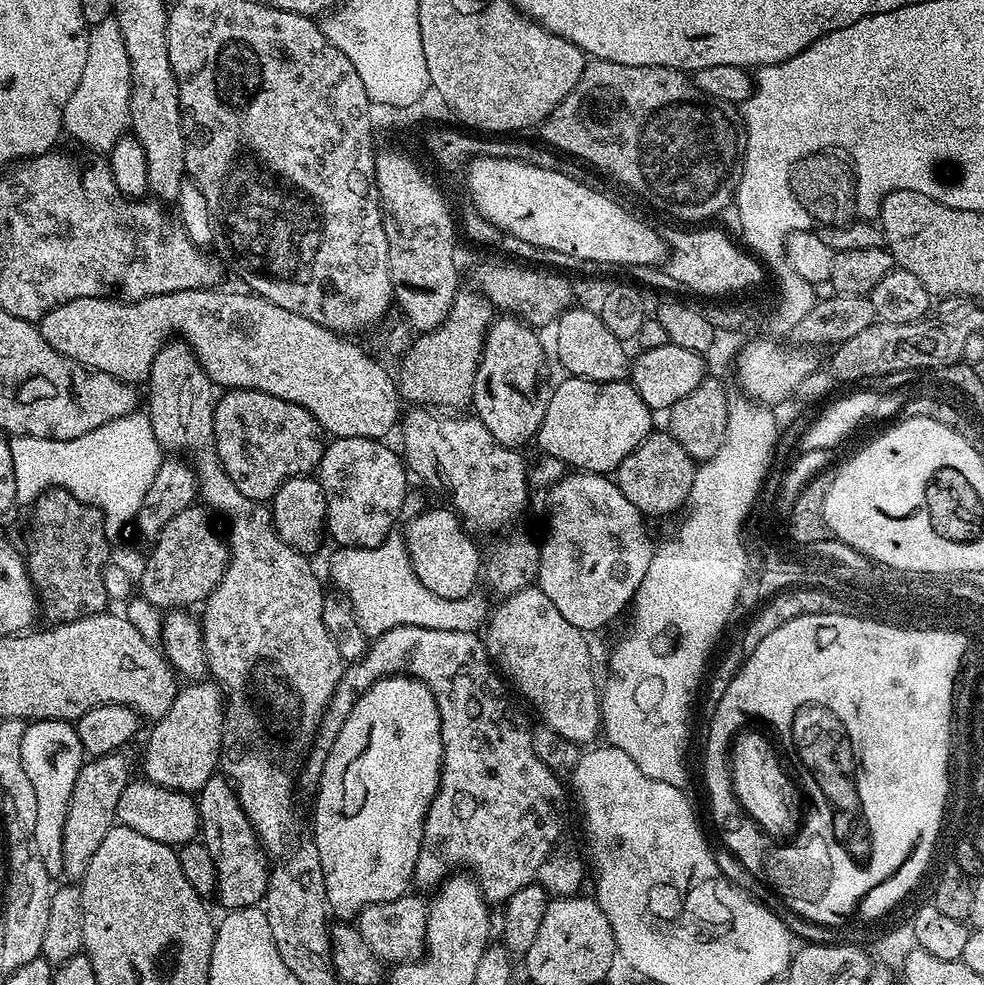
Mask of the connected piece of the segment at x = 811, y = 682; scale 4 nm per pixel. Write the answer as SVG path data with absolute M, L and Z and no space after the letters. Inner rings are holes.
M806 613L794 617L786 626L778 626L774 634L766 634L762 642L744 660L737 676L730 682L726 694L714 709L708 719L708 741L704 744L704 788L708 791L708 812L712 815L712 824L720 835L720 840L736 855L736 860L752 876L761 876L785 900L787 907L801 908L803 919L809 916L817 918L839 918L849 914L866 914L874 910L888 908L891 900L908 891L909 885L916 876L920 876L920 868L927 859L927 853L933 843L933 832L940 821L940 803L944 800L944 779L946 778L945 759L949 753L948 732L950 718L948 717L949 692L951 692L952 676L957 660L964 650L963 638L949 638L944 632L904 632L897 628L876 628L876 624L847 619L846 614ZM757 715L768 716L768 722L778 722L784 728L786 742L783 751L792 760L797 760L798 771L808 775L808 788L812 788L812 801L803 817L804 825L800 828L796 840L789 844L776 844L736 798L736 788L732 784L730 771L730 741L744 727L746 718Z

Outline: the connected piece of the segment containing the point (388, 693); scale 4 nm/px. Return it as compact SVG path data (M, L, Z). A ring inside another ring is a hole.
M383 676L374 682L368 691L358 698L358 702L350 710L342 730L338 730L338 738L334 738L334 746L328 751L324 760L324 769L320 775L320 782L315 789L316 809L310 816L310 838L315 842L316 849L322 862L322 878L326 882L326 898L328 911L337 921L352 922L359 917L366 906L374 906L378 902L390 902L409 895L416 875L416 863L424 837L424 819L430 810L432 800L440 789L440 770L444 766L444 743L442 742L442 722L438 714L438 702L434 702L434 694L421 680L412 676Z

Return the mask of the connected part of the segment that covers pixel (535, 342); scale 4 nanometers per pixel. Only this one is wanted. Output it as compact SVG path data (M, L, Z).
M511 314L497 315L484 335L484 349L480 354L472 387L471 407L482 426L486 426L496 441L507 448L519 449L520 444L531 441L542 426L542 418L546 414L550 388L544 385L544 344L536 336L539 336L537 329Z

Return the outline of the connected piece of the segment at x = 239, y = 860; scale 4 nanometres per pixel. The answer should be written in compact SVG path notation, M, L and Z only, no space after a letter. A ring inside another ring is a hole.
M217 774L202 786L195 797L197 814L200 816L199 835L210 850L216 867L216 895L222 909L257 907L268 889L270 860L266 855L260 837L252 829L252 824L242 810L240 800L231 783L223 775Z

